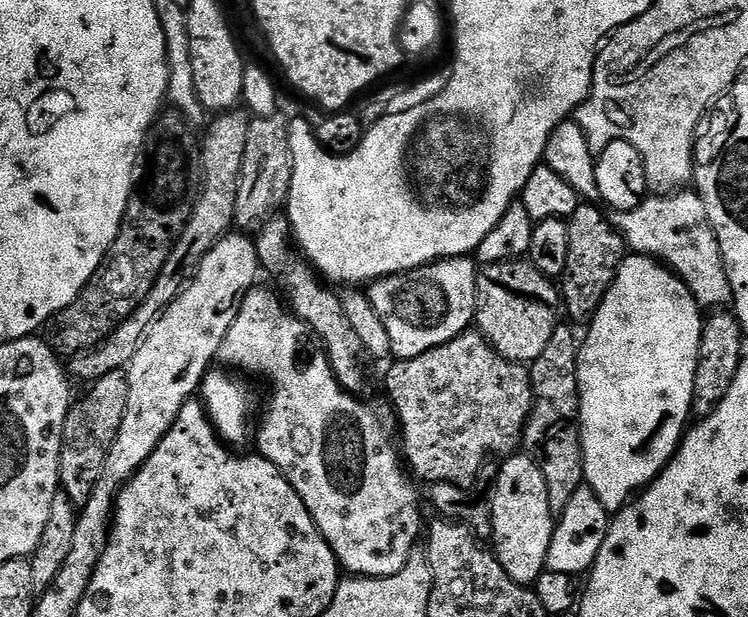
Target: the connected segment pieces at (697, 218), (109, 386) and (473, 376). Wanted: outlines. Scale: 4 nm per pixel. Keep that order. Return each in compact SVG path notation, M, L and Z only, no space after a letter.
M695 191L652 194L645 199L642 210L612 212L610 219L624 237L625 245L635 255L650 256L671 268L684 281L701 309L720 310L731 301L732 291L726 278L720 247L710 226L706 206Z
M127 371L106 374L106 378L95 381L84 397L77 399L68 410L68 417L62 430L62 450L60 451L60 486L72 499L72 503L83 506L94 494L98 478L106 466L110 446L118 438L118 426L122 426L122 414L130 402L130 382Z
M479 330L463 332L461 336L456 336L442 346L426 350L426 354L418 354L418 358L396 360L388 366L384 388L388 391L388 400L392 403L397 418L400 419L399 439L402 441L403 459L417 481L425 480L425 485L428 486L468 486L491 456L507 458L519 449L516 447L521 447L524 428L532 413L531 371L525 365L507 360L503 354L495 352Z

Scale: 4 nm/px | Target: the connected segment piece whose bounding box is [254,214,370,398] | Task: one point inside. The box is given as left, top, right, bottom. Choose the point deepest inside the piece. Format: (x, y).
(312, 302)

